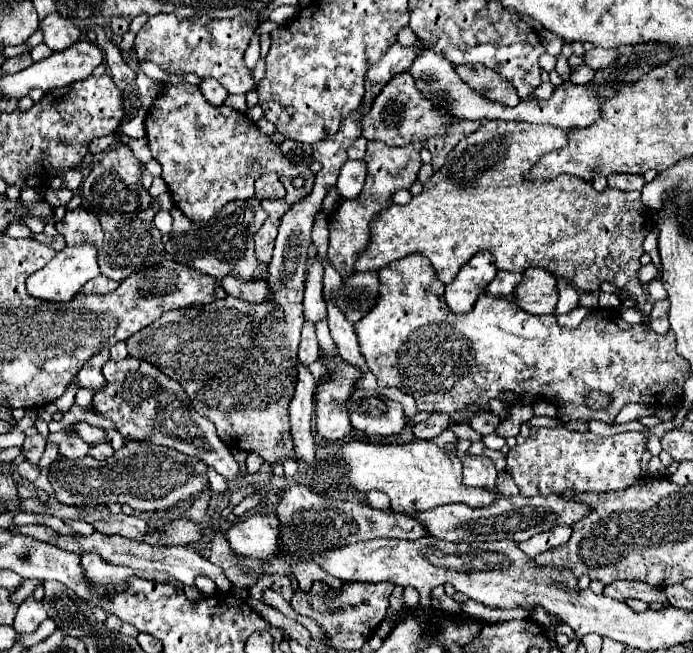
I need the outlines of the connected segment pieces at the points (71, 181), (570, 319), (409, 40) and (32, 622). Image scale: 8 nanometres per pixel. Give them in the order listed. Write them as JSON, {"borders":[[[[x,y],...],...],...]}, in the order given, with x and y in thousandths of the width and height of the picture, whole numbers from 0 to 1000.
{"borders":[[[[105,259],[94,262],[88,270],[88,274],[91,279],[94,279],[95,286],[100,291],[107,292],[115,285],[120,274],[120,268],[114,260]]],[[[831,469],[825,478],[814,481],[814,484],[805,484],[805,496],[814,499],[814,502],[834,502],[834,496],[843,490],[843,484],[848,481],[850,475],[843,469]]],[[[583,40],[583,43],[577,43],[577,49],[574,49],[574,64],[580,64],[583,70],[603,70],[603,67],[606,67],[606,58],[595,49],[592,40]]],[[[43,913],[43,916],[38,916],[38,922],[26,931],[17,959],[20,959],[23,968],[49,968],[63,946],[69,946],[69,940],[66,940],[61,922],[55,922],[55,919],[49,919],[49,916]]]]}

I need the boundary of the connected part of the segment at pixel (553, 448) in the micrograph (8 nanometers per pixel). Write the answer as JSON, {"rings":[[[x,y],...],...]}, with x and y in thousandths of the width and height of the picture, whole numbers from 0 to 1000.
{"rings":[[[765,655],[765,668],[756,680],[745,680],[730,695],[730,723],[739,729],[742,741],[750,747],[753,760],[797,757],[797,753],[883,753],[900,750],[924,732],[924,701],[932,692],[932,668],[926,662],[898,662],[889,668],[866,671],[846,662],[825,662],[820,655]]]}

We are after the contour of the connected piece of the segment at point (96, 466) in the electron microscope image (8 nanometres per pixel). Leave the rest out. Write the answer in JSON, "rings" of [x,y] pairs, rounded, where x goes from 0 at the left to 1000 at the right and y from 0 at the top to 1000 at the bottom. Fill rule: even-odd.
{"rings":[[[185,677],[179,686],[167,689],[162,701],[144,708],[133,698],[115,704],[89,704],[72,711],[72,741],[78,747],[81,766],[89,772],[113,775],[144,775],[144,772],[185,772],[196,784],[222,784],[242,778],[274,760],[286,760],[297,744],[297,714],[266,698],[248,686],[228,683],[219,677]]]}

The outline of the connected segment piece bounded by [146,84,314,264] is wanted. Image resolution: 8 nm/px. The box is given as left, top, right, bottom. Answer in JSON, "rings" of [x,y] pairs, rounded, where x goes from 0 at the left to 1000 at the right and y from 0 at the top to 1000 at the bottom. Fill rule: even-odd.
{"rings":[[[240,129],[237,141],[231,144],[231,150],[225,150],[222,162],[214,168],[211,178],[211,211],[219,230],[219,242],[228,245],[234,251],[234,273],[248,297],[251,312],[283,342],[294,342],[306,337],[323,319],[323,312],[335,309],[335,306],[346,306],[346,303],[364,303],[364,282],[387,266],[387,263],[398,263],[404,279],[413,288],[413,300],[407,306],[375,306],[378,322],[387,328],[387,334],[381,337],[381,343],[375,346],[375,352],[367,361],[367,377],[369,377],[369,395],[378,404],[387,404],[392,395],[392,380],[395,380],[395,368],[398,368],[398,355],[401,355],[401,337],[404,331],[427,309],[436,306],[439,300],[444,300],[444,294],[450,291],[450,276],[453,266],[444,260],[444,254],[427,254],[421,248],[416,248],[410,242],[410,236],[404,233],[404,224],[392,217],[390,208],[378,205],[372,199],[372,193],[352,178],[349,172],[341,172],[329,162],[306,162],[303,156],[294,153],[291,141],[286,132],[277,129]],[[433,270],[439,273],[439,285],[436,288],[424,288],[421,276]]]}

